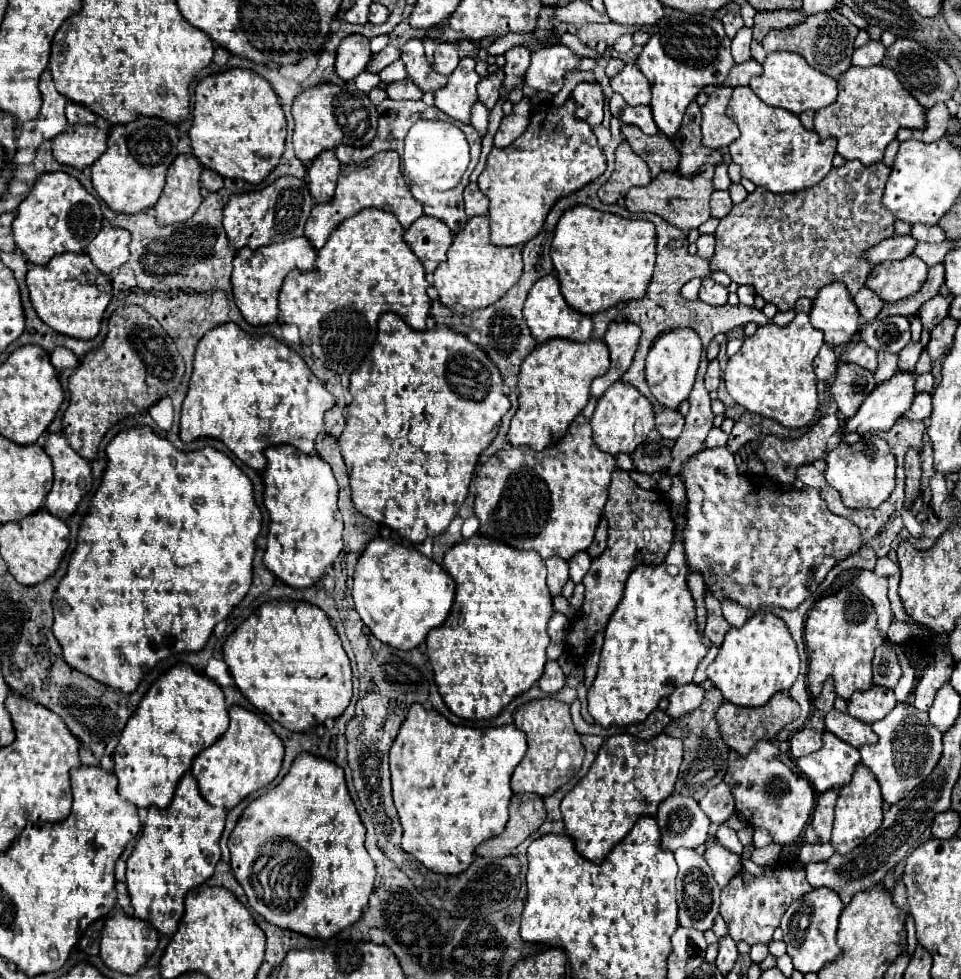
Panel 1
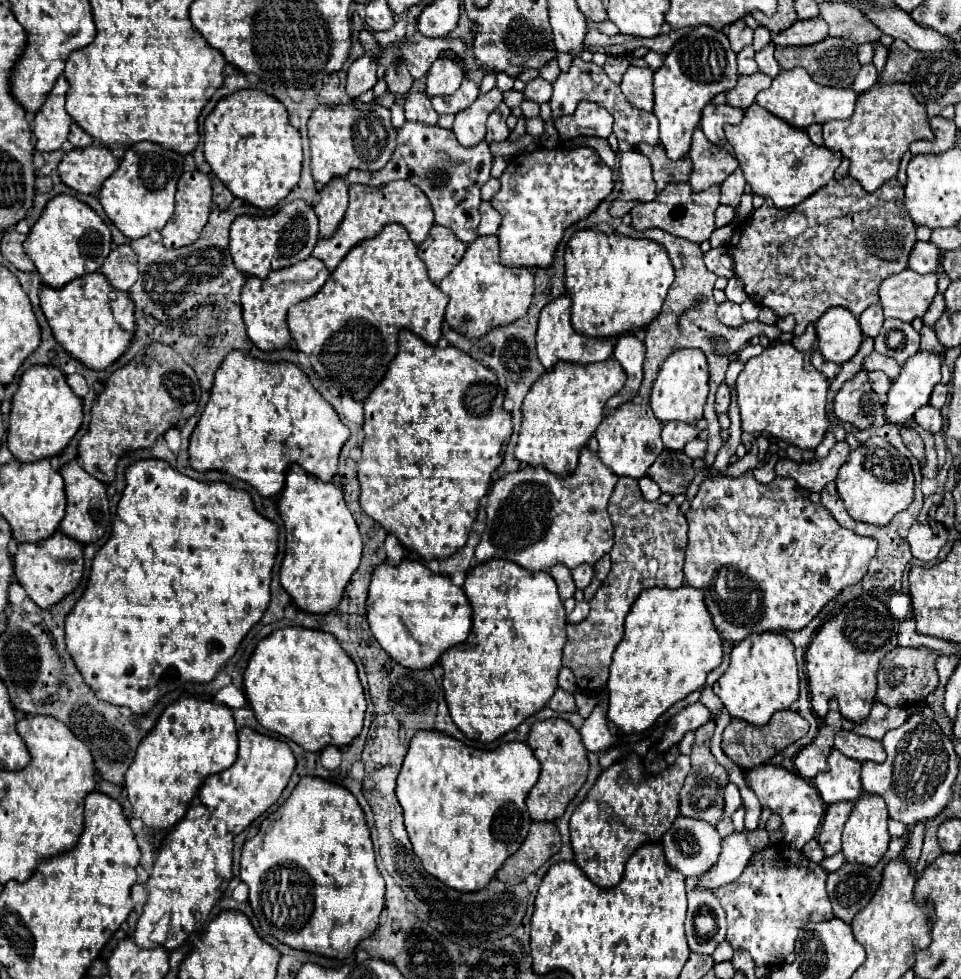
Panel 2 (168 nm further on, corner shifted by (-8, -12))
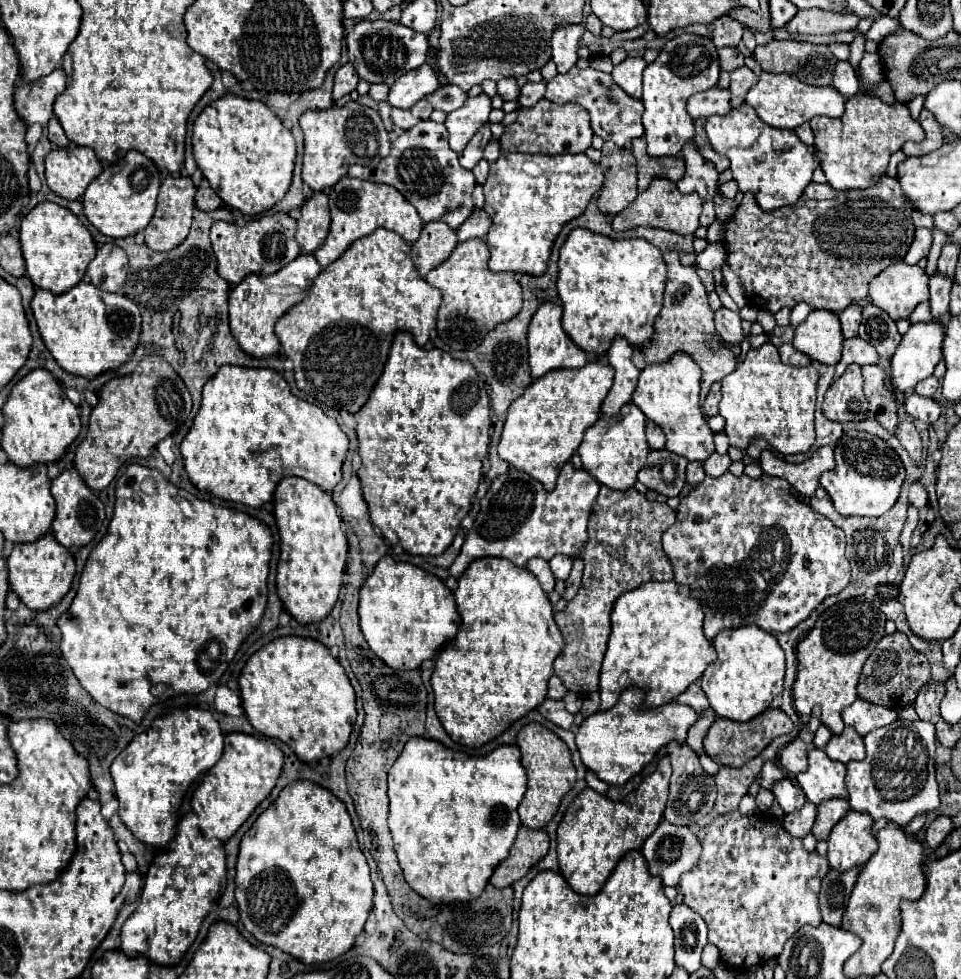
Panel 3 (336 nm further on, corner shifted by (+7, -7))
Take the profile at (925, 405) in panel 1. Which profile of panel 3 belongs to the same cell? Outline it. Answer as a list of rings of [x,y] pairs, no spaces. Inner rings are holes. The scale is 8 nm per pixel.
[[[909,393],[905,397],[903,407],[911,417],[915,417],[915,419],[927,423],[927,425],[935,423],[939,419],[939,415],[941,415],[941,407],[939,407],[939,403],[935,399],[921,397],[921,395],[915,395],[915,393]]]

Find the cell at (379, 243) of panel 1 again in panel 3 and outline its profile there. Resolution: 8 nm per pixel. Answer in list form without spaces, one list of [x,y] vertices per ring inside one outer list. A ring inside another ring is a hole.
[[[377,229],[371,235],[355,241],[335,263],[325,267],[315,277],[305,299],[287,311],[275,325],[283,353],[293,361],[297,389],[327,407],[347,411],[351,415],[357,413],[381,377],[391,351],[393,335],[397,331],[411,333],[415,343],[423,347],[435,329],[441,299],[441,291],[433,289],[421,275],[417,275],[411,259],[411,247],[397,233]]]

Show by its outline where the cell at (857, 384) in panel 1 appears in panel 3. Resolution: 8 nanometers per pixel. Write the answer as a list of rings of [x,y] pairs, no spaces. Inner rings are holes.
[[[849,365],[847,371],[827,389],[821,409],[829,421],[843,423],[867,417],[869,403],[863,395],[863,375],[859,365]]]

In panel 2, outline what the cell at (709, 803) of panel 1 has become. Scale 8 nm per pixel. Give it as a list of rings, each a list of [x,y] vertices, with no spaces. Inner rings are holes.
[[[728,784],[726,792],[724,792],[724,812],[722,818],[730,818],[738,808],[742,806],[742,798],[740,798],[740,790],[736,784]]]

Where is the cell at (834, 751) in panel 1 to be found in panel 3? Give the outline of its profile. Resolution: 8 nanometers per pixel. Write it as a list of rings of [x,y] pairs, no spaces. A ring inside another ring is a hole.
[[[821,749],[809,751],[809,769],[797,775],[797,783],[807,795],[807,799],[815,805],[827,799],[847,797],[845,795],[845,765],[831,761]]]

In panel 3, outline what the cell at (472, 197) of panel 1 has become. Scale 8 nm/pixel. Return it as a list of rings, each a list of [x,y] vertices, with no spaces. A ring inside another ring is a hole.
[[[475,209],[473,215],[457,229],[457,237],[459,237],[459,241],[467,241],[473,237],[483,239],[489,233],[489,227],[491,227],[489,215],[483,209]]]

